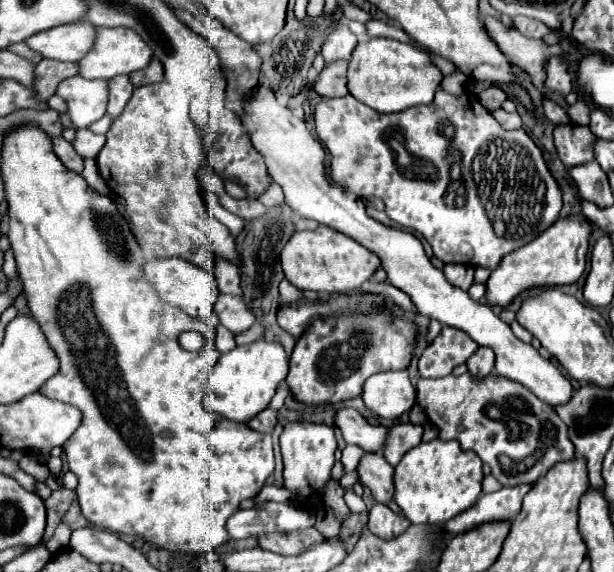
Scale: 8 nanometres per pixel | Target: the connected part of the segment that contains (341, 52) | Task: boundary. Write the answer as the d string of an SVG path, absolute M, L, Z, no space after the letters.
M334 27L334 31L328 33L324 45L322 45L322 55L326 59L326 63L334 61L334 59L350 59L354 47L356 47L356 35L346 27Z

